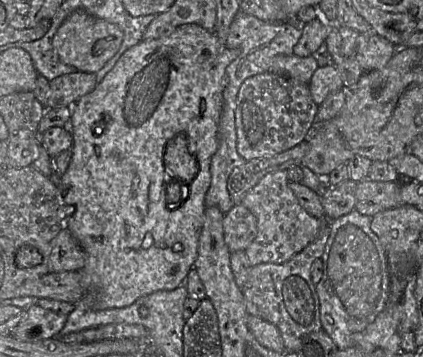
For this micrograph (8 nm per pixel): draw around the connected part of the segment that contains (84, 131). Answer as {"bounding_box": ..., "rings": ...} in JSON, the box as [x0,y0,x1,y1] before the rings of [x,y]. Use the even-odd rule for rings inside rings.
{"bounding_box":[55,25,226,310],"rings":[[[185,25],[172,33],[152,40],[139,40],[125,50],[113,67],[100,82],[84,96],[80,97],[69,109],[67,129],[71,137],[69,156],[62,174],[55,179],[60,208],[64,211],[64,227],[78,244],[84,257],[84,266],[80,270],[84,307],[91,310],[107,310],[130,306],[137,299],[161,290],[173,290],[182,285],[188,271],[192,269],[197,257],[197,239],[202,225],[202,216],[206,206],[204,196],[209,185],[209,160],[215,149],[218,127],[223,108],[223,72],[226,63],[226,49],[212,31],[206,31],[194,25]],[[178,135],[185,135],[188,152],[194,159],[194,173],[191,179],[180,185],[179,199],[175,192],[167,192],[165,187],[175,181],[164,174],[164,154],[168,144]]]}

